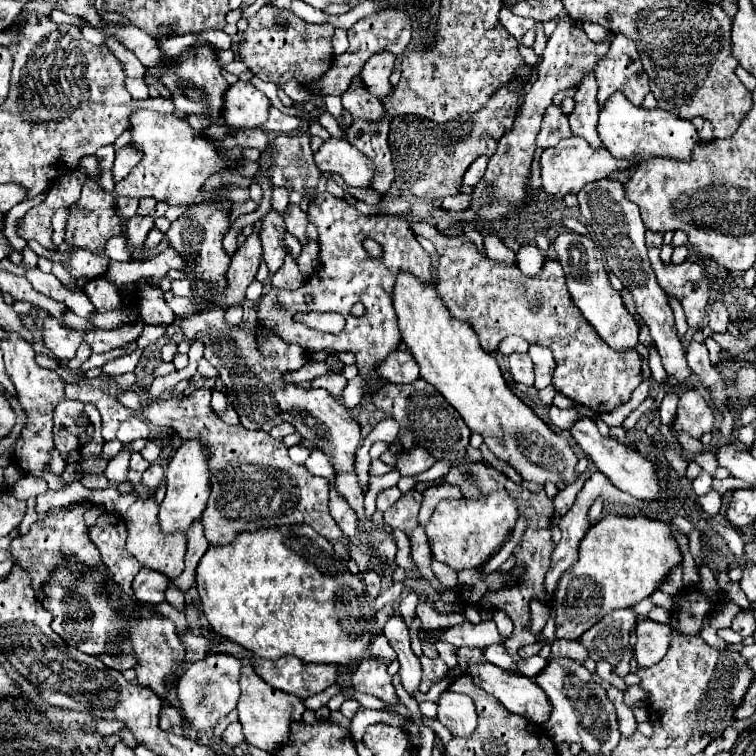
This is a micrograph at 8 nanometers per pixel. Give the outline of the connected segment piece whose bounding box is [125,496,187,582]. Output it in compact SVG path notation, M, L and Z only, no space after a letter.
M143 498L143 502L137 502L135 506L131 506L131 510L125 516L125 524L129 530L129 538L127 538L127 552L133 554L145 568L153 568L165 576L169 576L169 580L173 582L181 572L183 572L183 556L185 556L185 532L175 532L175 534L163 534L157 522L157 510L159 506L155 504L155 500Z

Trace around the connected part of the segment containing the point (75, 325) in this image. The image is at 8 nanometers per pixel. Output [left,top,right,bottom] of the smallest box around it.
[65,312,93,330]

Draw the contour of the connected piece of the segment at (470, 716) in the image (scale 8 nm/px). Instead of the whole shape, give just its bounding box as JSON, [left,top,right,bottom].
[437,690,477,738]

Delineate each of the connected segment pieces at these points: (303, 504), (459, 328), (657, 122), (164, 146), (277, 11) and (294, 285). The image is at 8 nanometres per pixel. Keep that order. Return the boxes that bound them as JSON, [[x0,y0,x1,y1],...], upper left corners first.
[[141,388,381,598],[393,274,579,484],[599,92,699,164],[115,110,225,204],[239,4,333,86],[271,252,306,290]]

